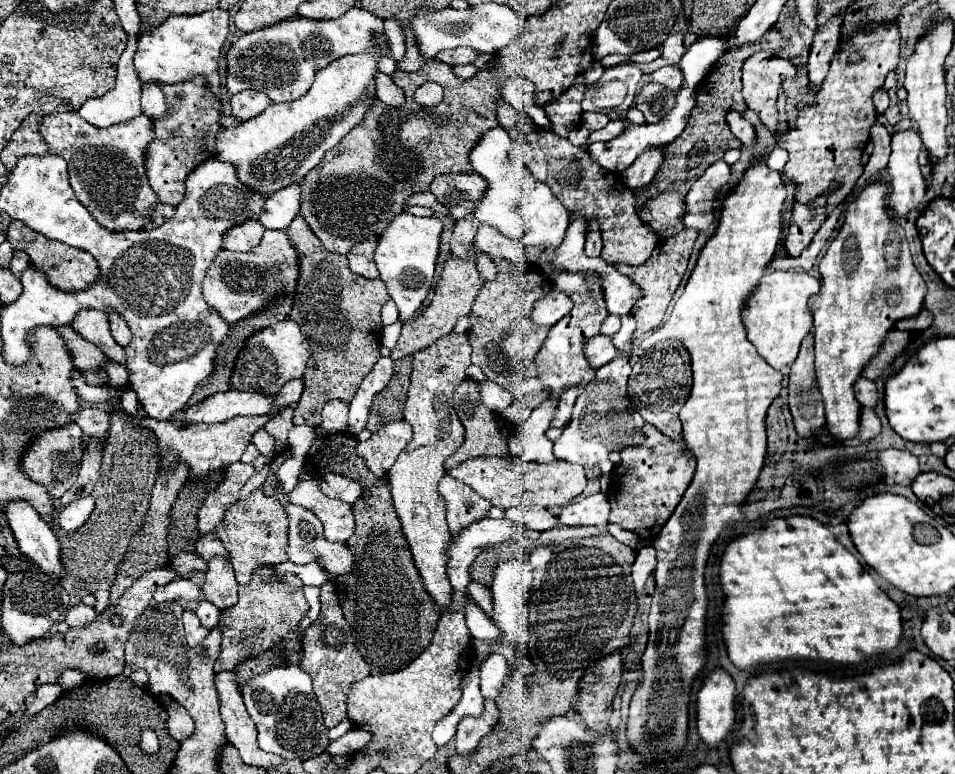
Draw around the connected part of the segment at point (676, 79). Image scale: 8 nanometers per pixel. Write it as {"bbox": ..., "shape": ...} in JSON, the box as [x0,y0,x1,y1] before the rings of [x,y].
{"bbox":[649,65,683,93],"shape":[[[665,65],[665,67],[657,69],[655,73],[651,73],[649,81],[657,81],[657,83],[661,83],[667,89],[673,89],[677,93],[679,87],[681,87],[683,77],[681,77],[681,69],[677,65]]]}

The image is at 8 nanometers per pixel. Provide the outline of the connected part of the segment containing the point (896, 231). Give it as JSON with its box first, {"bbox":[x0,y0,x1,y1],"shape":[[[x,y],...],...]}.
{"bbox":[809,183,927,441],"shape":[[[873,183],[865,187],[847,207],[843,227],[839,235],[831,241],[825,257],[821,259],[821,289],[817,295],[809,299],[809,309],[815,317],[815,377],[819,391],[825,403],[825,419],[827,431],[833,439],[845,441],[857,437],[859,433],[859,415],[861,405],[855,399],[855,381],[861,377],[865,363],[873,359],[881,341],[893,331],[895,323],[901,319],[911,319],[919,315],[923,307],[923,299],[927,293],[925,281],[913,265],[911,251],[905,239],[903,229],[891,221],[887,207],[885,207],[885,193],[887,187],[883,183]]]}

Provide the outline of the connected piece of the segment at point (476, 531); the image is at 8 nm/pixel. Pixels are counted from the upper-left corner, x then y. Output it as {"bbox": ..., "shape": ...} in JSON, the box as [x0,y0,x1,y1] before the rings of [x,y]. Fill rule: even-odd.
{"bbox":[447,519,519,597],"shape":[[[481,519],[465,527],[449,545],[449,563],[447,577],[451,587],[467,597],[467,587],[471,581],[469,565],[473,559],[489,545],[499,545],[513,539],[519,531],[519,525],[509,519]]]}

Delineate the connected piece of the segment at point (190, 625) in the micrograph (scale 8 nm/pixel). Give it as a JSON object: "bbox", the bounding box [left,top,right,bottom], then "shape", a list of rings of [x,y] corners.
{"bbox":[183,611,209,647],"shape":[[[185,611],[185,613],[183,613],[183,627],[187,644],[190,647],[196,647],[201,644],[201,641],[205,639],[205,635],[209,633],[209,631],[199,623],[199,619],[195,619],[195,613],[191,613],[191,611]]]}

